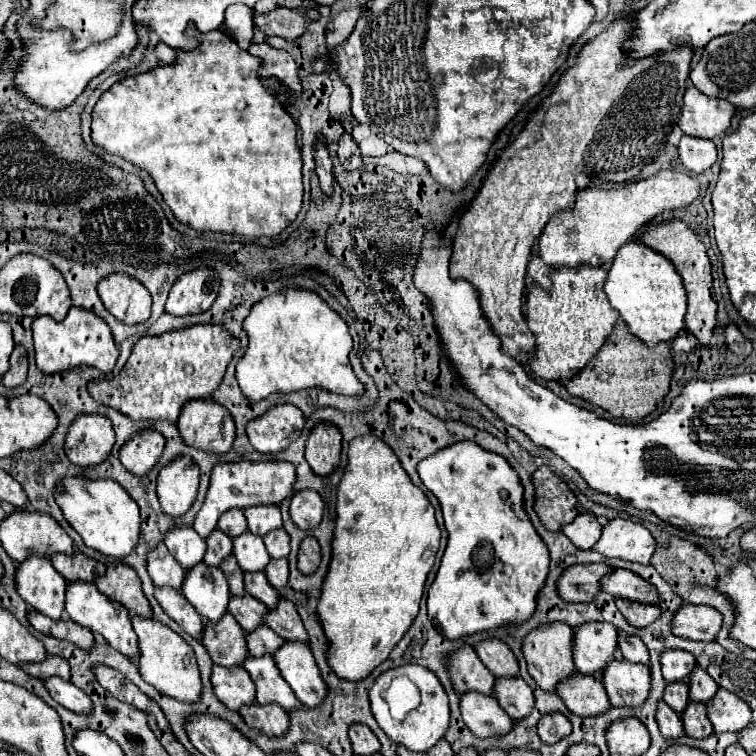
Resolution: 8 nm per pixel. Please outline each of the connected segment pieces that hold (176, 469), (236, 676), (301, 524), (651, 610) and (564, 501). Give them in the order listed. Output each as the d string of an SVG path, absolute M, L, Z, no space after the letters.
M180 456L166 464L158 474L158 498L164 514L182 516L196 498L200 468L190 456Z
M212 666L212 676L210 682L214 686L214 694L218 700L238 712L242 704L254 704L254 682L250 674L240 666L240 668L222 668L222 666Z
M300 490L294 494L290 504L290 516L294 524L302 530L312 530L320 524L324 512L324 502L314 490Z
M616 598L616 606L624 614L624 618L636 628L646 628L656 618L660 618L660 606L658 604L654 604L654 606L652 604L634 604L632 600Z
M542 466L532 474L532 484L536 490L534 510L548 530L558 532L562 524L576 518L578 512L574 492L548 466Z

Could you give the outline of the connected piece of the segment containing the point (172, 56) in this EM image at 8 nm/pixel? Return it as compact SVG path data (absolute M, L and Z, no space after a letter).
M162 41L156 45L155 54L165 64L172 64L177 58L176 51Z

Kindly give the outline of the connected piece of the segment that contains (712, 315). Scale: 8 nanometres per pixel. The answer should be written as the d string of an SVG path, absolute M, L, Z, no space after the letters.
M672 220L664 222L662 226L650 226L642 236L640 242L656 250L658 254L666 256L678 274L684 280L684 288L688 294L688 312L686 312L686 326L688 332L698 338L700 344L708 344L712 334L714 334L714 324L716 324L716 302L712 298L712 272L710 272L710 260L706 256L706 248L700 242L700 238L682 222L682 220Z

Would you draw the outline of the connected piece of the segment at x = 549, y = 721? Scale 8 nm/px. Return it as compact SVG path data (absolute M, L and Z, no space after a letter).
M550 712L538 722L538 736L544 744L554 744L572 732L570 720L560 712Z

